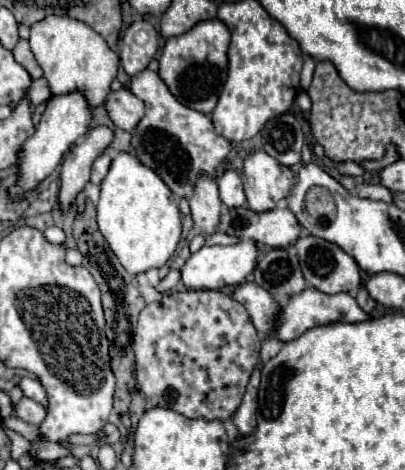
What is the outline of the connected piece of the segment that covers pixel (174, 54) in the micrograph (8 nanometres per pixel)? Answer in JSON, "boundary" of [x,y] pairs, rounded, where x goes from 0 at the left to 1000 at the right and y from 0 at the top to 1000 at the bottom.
{"boundary":[[[506,43],[481,51],[467,68],[427,77],[407,89],[402,115],[393,123],[393,162],[447,221],[501,243],[516,243],[531,230],[560,166],[565,81],[570,72],[546,43]]]}

